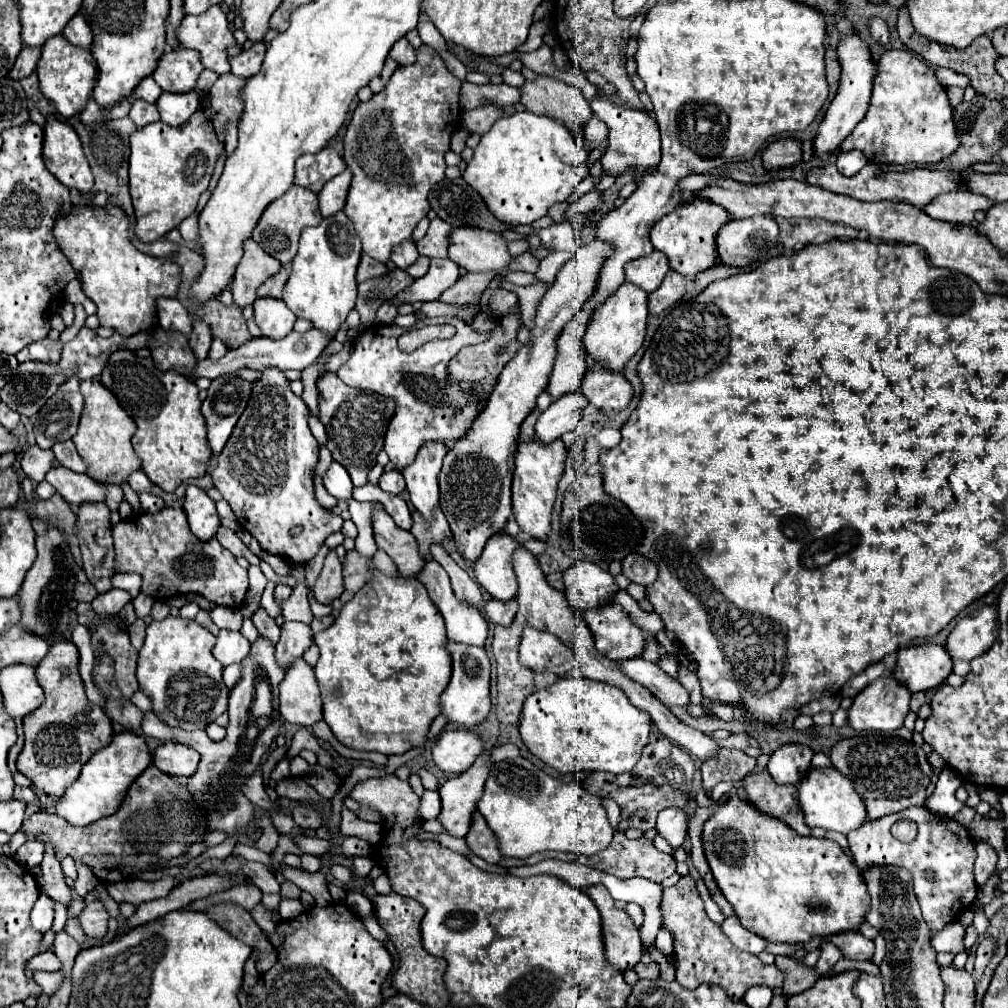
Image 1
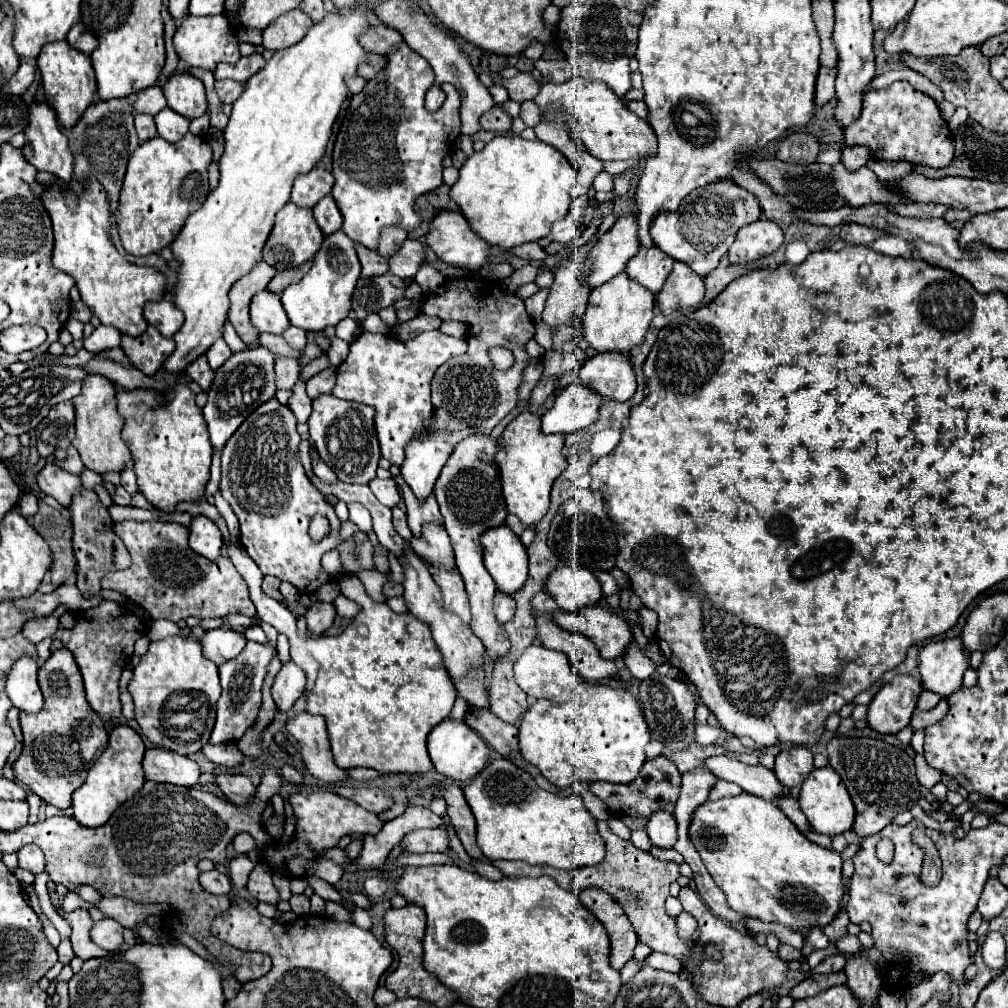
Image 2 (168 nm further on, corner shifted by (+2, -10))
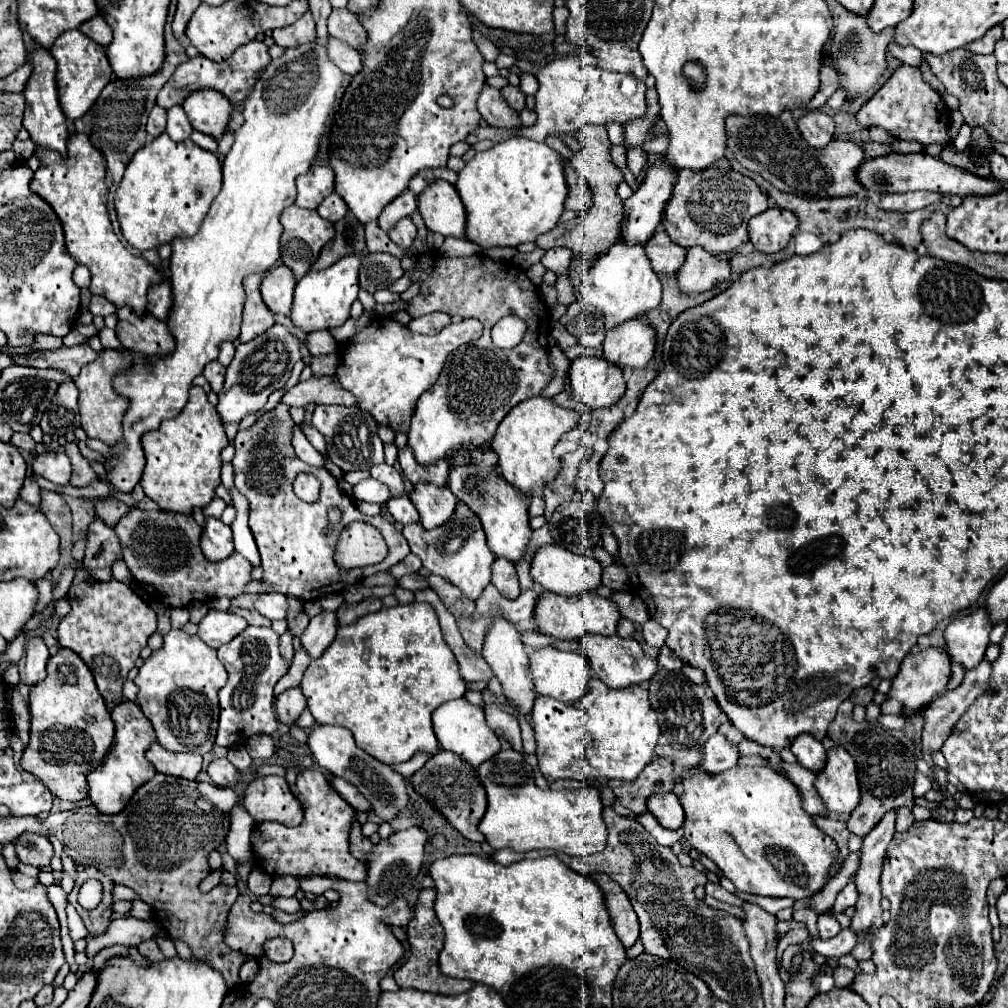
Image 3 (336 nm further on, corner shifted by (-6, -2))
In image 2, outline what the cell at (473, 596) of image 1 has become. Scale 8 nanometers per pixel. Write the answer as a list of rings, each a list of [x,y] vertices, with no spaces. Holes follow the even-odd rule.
[[[444,525],[424,527],[422,535],[414,537],[410,541],[410,545],[426,561],[430,561],[442,569],[454,569],[454,551],[452,551],[452,543],[448,539]]]

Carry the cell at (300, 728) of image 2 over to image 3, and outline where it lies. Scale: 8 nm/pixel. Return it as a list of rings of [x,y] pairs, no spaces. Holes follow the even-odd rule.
[[[316,723],[308,735],[308,747],[320,767],[324,767],[326,771],[330,771],[336,777],[344,777],[350,783],[354,783],[364,793],[364,797],[370,799],[372,811],[378,817],[382,817],[384,821],[392,821],[406,807],[408,795],[406,795],[404,779],[398,773],[394,773],[388,765],[376,761],[374,757],[370,757],[368,753],[358,749],[352,733],[348,729],[338,727],[338,725],[318,725]]]

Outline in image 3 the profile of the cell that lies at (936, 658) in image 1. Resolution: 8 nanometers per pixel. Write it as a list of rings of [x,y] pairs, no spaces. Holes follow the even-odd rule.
[[[978,609],[972,615],[956,617],[944,631],[950,661],[962,665],[966,671],[978,667],[990,643],[990,631],[992,621],[984,609]]]

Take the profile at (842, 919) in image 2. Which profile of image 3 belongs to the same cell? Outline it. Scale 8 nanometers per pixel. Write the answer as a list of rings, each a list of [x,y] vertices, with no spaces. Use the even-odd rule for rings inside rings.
[[[848,883],[840,893],[838,893],[838,899],[834,903],[834,913],[844,913],[848,907],[852,907],[854,903],[858,901],[858,895],[856,895],[856,885],[854,883]]]

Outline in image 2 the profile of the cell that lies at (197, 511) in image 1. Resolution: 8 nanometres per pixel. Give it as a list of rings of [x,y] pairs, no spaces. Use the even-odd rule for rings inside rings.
[[[194,517],[190,525],[190,547],[198,555],[204,555],[206,559],[216,559],[220,555],[224,541],[220,529],[208,519],[208,517]]]

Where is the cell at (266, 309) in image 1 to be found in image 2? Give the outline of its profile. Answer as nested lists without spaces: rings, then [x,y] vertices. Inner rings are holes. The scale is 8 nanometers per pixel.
[[[266,289],[252,297],[250,317],[252,317],[252,325],[264,333],[280,335],[290,325],[286,311],[282,309],[280,297],[272,295]]]

